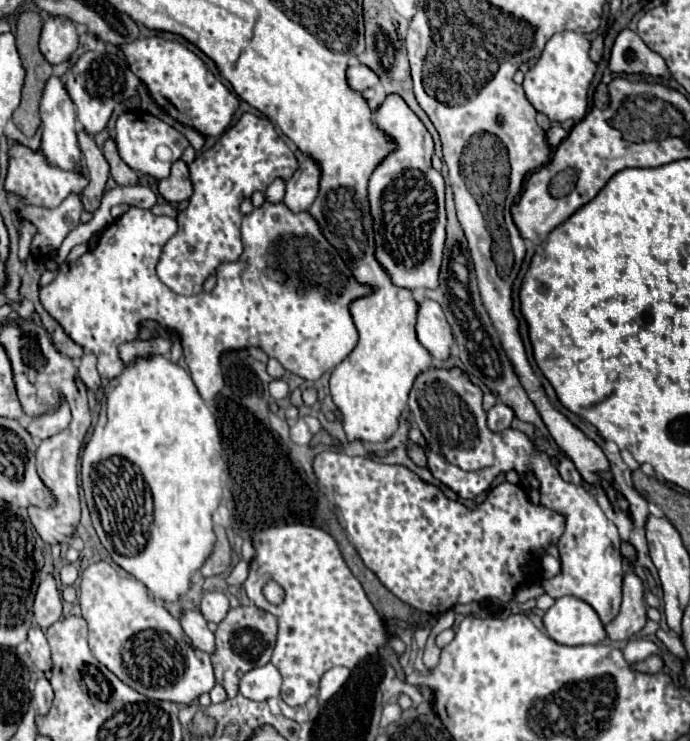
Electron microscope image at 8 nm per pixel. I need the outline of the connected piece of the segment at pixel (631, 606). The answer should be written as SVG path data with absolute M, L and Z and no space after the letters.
M622 540L620 546L622 556L628 560L628 568L624 574L624 586L622 586L622 606L618 616L606 624L606 634L610 640L628 640L634 634L638 634L646 624L646 602L644 602L644 584L634 572L634 560L636 560L636 548Z

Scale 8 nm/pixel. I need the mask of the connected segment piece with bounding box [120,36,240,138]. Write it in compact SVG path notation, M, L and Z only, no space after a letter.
M162 36L138 38L128 44L120 44L132 72L146 84L152 100L174 120L184 126L194 128L202 136L220 136L230 124L236 108L238 96L230 92L204 64L204 60L190 48L176 40L166 40Z

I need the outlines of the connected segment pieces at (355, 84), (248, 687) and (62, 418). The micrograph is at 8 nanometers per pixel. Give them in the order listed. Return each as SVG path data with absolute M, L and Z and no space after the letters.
M354 64L354 66L348 66L346 70L346 80L348 80L348 86L354 90L354 92L364 92L366 88L374 88L378 84L378 78L376 74L372 74L372 70L364 64Z
M274 664L254 668L240 680L240 694L250 700L268 700L280 696L282 676Z
M60 406L58 410L54 412L48 412L48 414L42 414L42 416L36 416L30 424L28 424L28 432L34 436L34 438L50 438L58 432L62 432L64 428L68 428L70 424L70 410L66 406Z

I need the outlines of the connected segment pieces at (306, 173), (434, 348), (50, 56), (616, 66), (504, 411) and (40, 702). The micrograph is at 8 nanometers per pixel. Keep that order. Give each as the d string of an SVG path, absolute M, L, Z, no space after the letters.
M304 158L298 166L298 170L294 172L294 176L286 182L286 196L284 196L284 204L292 210L292 212L300 212L300 210L308 210L312 206L312 202L318 196L318 188L320 188L320 168L312 158Z
M418 298L416 334L420 344L432 354L434 360L442 362L450 356L450 346L454 344L452 328L446 322L442 308L430 298Z
M48 18L40 36L40 52L54 66L66 62L78 48L76 26L68 18Z
M628 28L616 36L610 54L610 70L614 74L648 74L670 78L664 60L652 52L636 32Z
M502 402L494 404L492 410L488 412L488 428L490 428L492 432L502 432L502 430L506 430L512 420L514 420L512 410L508 410L508 406L504 406Z
M46 678L38 680L36 682L36 688L34 688L34 702L36 702L36 708L38 708L38 714L46 716L50 706L52 706L52 700L54 700L54 692L52 692L52 686Z

